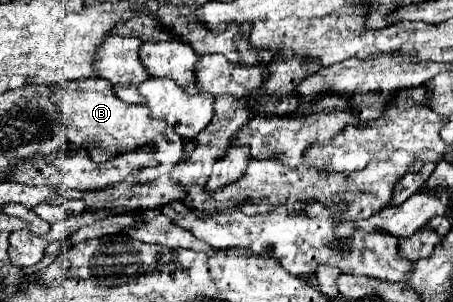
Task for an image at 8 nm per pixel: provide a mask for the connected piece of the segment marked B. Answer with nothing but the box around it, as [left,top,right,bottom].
[54,78,184,184]

